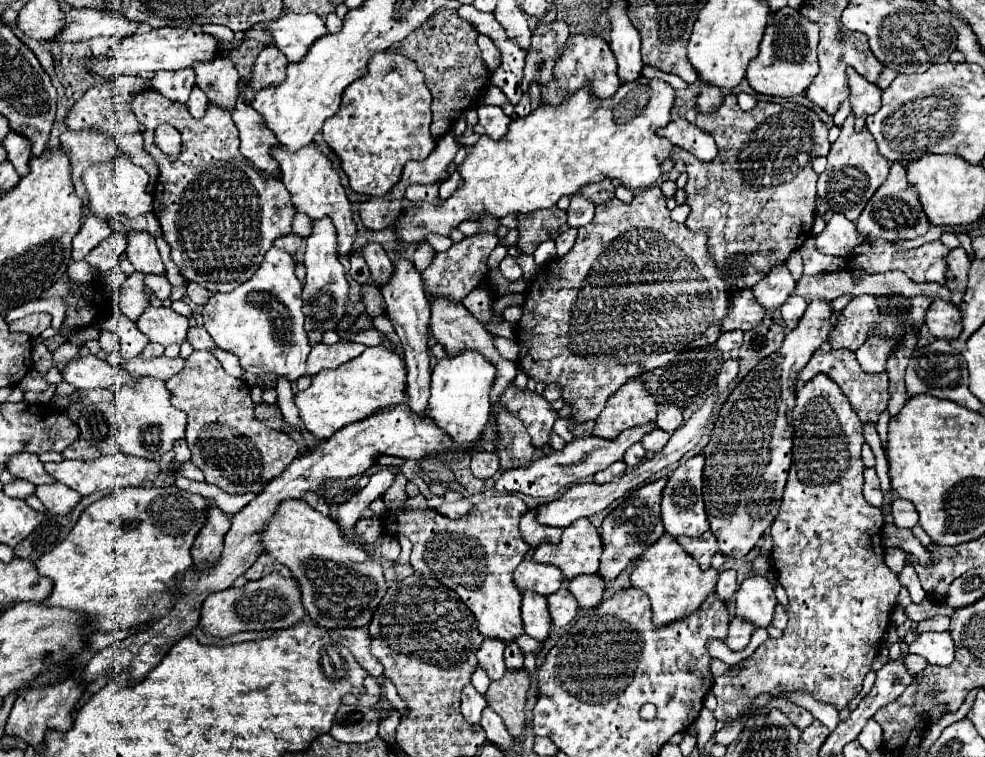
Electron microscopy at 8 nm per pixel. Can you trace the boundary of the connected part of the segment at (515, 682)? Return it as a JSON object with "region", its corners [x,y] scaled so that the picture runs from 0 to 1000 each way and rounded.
{"region":[[[528,884],[526,889],[514,889],[508,900],[497,902],[495,910],[495,934],[499,939],[504,939],[520,974],[530,974],[530,966],[534,960],[534,942],[532,942],[532,931],[534,931],[534,915],[536,915],[538,900],[536,900],[536,889],[534,884]]]}

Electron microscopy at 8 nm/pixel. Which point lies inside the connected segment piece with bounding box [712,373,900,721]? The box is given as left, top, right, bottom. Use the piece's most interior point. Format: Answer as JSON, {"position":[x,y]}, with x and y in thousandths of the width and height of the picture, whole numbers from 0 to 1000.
{"position":[841,729]}

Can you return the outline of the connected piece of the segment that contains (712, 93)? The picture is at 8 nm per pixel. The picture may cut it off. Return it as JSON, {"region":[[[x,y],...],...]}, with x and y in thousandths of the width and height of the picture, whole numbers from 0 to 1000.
{"region":[[[713,110],[713,120],[711,120],[711,125],[707,128],[705,141],[707,141],[709,149],[723,149],[723,147],[727,147],[727,144],[733,139],[733,136],[731,136],[733,131],[735,131],[733,118]]]}

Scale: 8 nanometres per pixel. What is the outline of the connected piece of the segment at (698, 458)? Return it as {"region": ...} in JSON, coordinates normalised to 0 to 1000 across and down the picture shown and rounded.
{"region":[[[705,601],[696,612],[692,612],[678,633],[672,657],[672,691],[676,696],[676,704],[680,704],[682,709],[688,707],[711,709],[721,699],[713,662],[713,620],[715,620],[715,601]]]}

